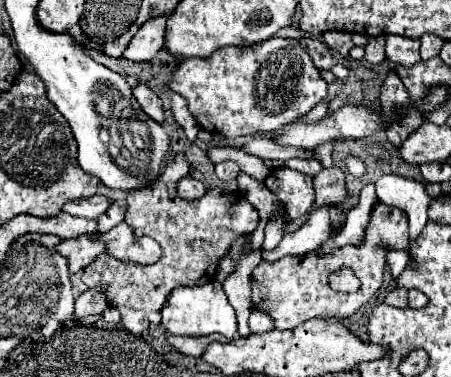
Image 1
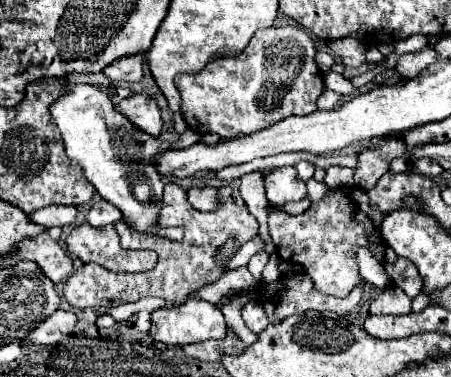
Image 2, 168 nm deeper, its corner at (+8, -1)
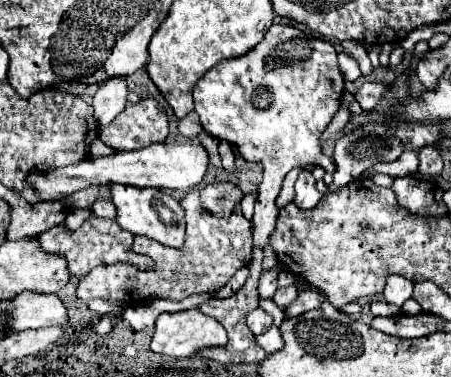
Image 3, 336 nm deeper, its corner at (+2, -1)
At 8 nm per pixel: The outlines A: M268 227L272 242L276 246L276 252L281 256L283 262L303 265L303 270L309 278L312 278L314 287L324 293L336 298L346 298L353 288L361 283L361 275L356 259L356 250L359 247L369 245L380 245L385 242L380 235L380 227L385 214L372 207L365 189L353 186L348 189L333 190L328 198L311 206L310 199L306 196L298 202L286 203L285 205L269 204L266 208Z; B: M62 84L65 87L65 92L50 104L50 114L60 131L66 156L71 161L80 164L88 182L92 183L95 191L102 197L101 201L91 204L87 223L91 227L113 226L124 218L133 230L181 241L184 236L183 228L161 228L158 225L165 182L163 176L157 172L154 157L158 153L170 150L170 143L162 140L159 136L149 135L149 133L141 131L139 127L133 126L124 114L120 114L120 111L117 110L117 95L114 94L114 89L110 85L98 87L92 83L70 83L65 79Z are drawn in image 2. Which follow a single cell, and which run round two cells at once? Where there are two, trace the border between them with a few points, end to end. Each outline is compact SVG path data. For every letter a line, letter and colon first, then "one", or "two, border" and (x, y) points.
A: two, border (310, 207), (300, 214), (292, 215), (281, 210), (274, 210), (269, 214)
B: two, border (102, 200), (108, 200), (123, 217)

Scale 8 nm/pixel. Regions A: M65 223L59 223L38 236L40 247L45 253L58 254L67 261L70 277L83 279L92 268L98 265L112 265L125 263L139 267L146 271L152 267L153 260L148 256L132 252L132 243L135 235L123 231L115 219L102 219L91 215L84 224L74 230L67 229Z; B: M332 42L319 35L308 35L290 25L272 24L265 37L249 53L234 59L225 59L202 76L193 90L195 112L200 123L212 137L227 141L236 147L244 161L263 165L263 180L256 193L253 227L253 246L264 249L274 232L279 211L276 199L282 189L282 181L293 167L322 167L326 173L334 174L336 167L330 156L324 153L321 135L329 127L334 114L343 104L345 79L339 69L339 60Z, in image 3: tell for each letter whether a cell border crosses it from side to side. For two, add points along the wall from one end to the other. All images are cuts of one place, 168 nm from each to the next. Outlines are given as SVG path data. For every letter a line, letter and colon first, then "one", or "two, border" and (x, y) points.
A: one
B: one

